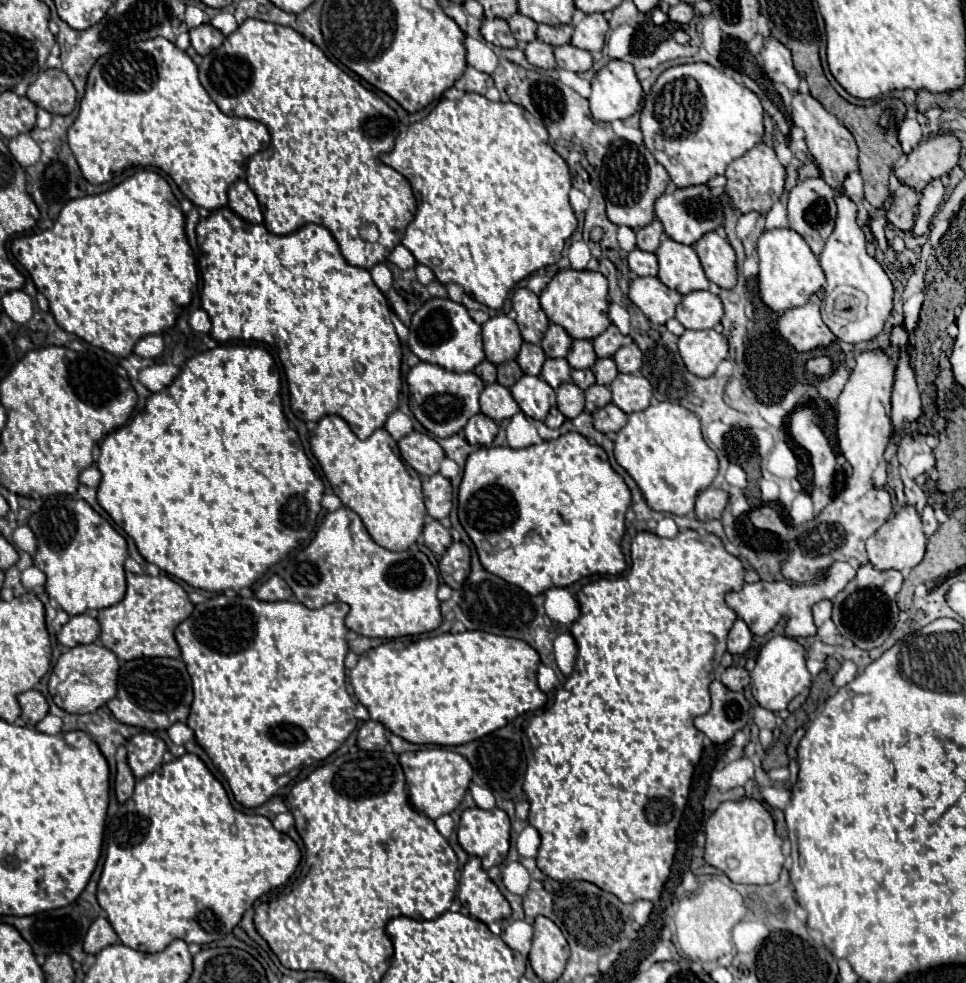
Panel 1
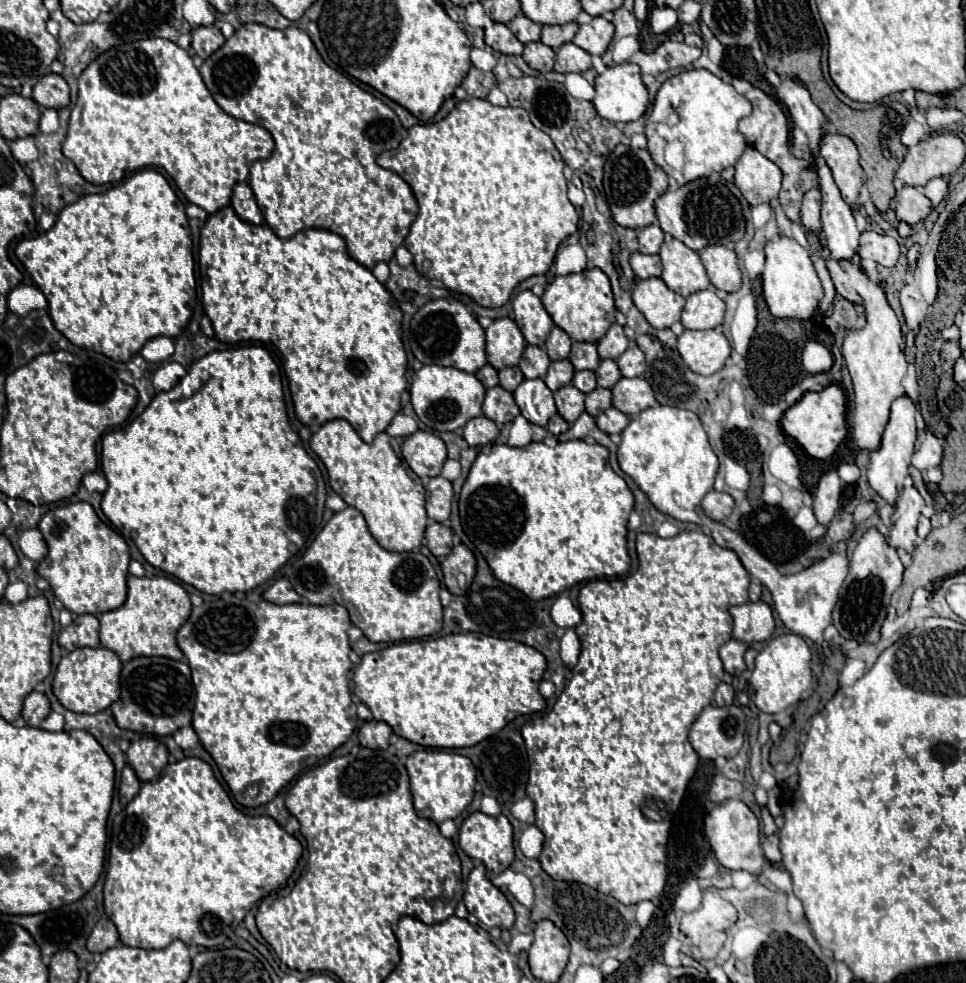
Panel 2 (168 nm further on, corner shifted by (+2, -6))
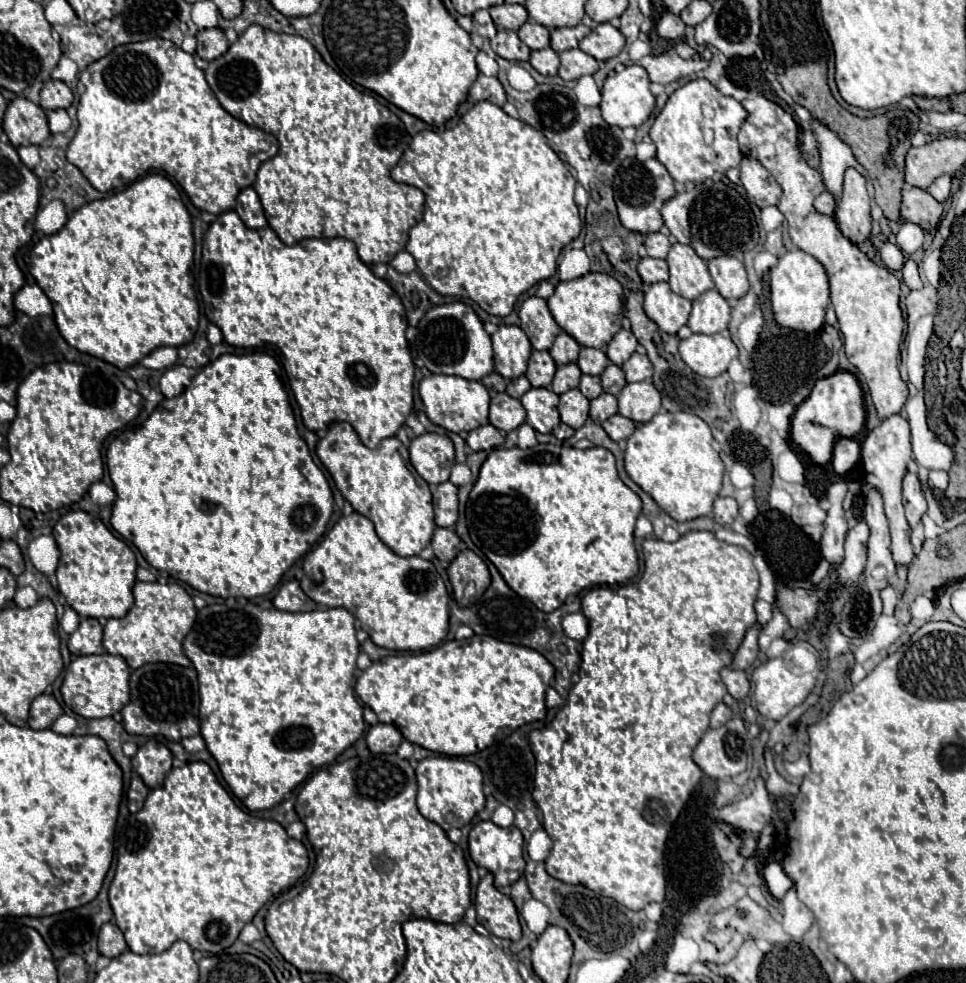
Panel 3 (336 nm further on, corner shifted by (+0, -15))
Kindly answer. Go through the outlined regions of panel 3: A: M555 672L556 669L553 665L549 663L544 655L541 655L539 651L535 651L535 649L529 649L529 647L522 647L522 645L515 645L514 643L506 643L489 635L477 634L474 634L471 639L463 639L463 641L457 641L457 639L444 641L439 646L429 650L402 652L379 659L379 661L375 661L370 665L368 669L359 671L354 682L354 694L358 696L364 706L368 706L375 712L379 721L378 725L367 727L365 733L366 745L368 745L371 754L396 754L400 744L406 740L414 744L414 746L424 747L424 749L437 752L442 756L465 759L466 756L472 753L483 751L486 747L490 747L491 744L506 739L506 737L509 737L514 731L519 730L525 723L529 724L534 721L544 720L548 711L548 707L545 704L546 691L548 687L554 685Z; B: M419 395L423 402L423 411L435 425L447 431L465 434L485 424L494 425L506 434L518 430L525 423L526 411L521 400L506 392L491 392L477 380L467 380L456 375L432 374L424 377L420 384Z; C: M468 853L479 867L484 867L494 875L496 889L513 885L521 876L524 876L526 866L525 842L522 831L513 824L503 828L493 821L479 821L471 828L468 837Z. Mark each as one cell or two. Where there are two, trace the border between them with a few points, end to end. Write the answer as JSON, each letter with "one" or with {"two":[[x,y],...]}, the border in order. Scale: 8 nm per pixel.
{"A":{"two":[[379,722],[392,724],[404,739]]},"B":{"two":[[491,392],[488,410],[489,423]]},"C":"one"}

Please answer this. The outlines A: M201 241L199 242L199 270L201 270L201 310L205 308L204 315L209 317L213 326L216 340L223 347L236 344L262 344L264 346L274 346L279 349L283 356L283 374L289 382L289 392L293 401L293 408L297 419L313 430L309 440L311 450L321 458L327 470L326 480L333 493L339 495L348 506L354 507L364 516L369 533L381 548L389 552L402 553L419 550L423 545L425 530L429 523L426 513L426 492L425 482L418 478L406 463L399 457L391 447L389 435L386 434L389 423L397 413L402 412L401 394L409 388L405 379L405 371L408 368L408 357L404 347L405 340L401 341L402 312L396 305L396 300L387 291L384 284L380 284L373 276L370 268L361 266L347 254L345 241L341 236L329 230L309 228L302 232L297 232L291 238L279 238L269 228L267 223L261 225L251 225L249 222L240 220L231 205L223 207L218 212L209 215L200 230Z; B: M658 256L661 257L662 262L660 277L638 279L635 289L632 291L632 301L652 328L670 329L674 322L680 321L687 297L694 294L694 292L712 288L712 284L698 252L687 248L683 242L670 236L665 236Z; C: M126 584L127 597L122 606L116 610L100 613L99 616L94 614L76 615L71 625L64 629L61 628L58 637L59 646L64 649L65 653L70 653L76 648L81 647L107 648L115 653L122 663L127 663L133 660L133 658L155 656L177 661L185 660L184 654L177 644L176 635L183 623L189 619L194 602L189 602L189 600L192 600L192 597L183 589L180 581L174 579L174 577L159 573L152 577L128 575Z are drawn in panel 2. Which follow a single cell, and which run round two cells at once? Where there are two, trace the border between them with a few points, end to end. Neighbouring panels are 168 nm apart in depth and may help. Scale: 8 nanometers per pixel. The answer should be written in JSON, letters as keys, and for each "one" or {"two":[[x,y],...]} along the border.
{"A":{"two":[[313,430],[325,421],[341,418],[364,441],[369,442],[380,432],[385,432]]},"B":{"two":[[660,277],[671,290],[686,298]]},"C":{"two":[[98,616],[99,631],[100,646]]}}

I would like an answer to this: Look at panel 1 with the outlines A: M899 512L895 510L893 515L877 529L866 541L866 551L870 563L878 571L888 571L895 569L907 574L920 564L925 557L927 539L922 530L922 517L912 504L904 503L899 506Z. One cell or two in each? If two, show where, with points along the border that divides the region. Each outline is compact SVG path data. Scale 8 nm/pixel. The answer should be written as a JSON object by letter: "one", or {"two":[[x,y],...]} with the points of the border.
{"A":"one"}

